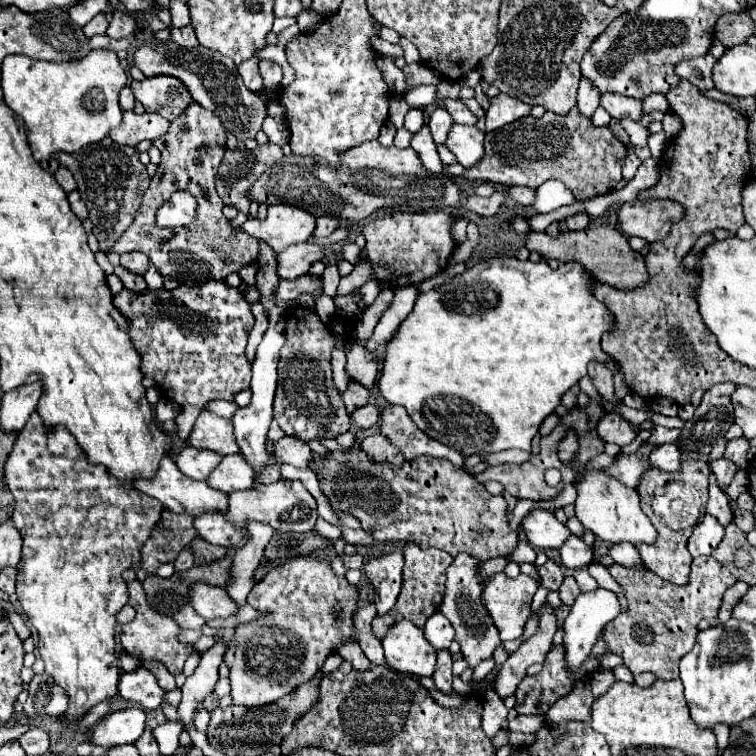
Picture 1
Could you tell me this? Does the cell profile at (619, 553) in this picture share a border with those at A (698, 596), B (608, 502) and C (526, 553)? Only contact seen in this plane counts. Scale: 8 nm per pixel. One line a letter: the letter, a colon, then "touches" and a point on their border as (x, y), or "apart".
A: touches (629, 568)
B: touches (623, 542)
C: apart

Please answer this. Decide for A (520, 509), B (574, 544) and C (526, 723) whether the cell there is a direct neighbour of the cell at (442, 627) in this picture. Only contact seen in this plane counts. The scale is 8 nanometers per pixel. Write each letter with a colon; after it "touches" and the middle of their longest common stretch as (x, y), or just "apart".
A: apart
B: apart
C: apart

